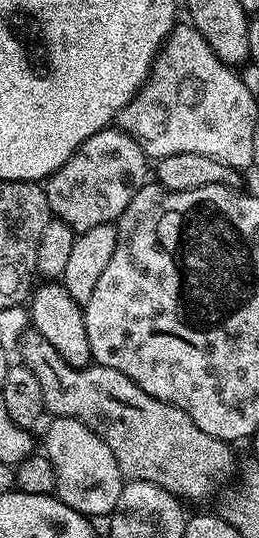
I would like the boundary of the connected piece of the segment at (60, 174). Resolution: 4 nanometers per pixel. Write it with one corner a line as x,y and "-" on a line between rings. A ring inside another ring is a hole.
116,127
100,129
44,182
50,214
56,220
66,221
77,233
116,222
127,203
147,183
148,163
142,142
136,137

